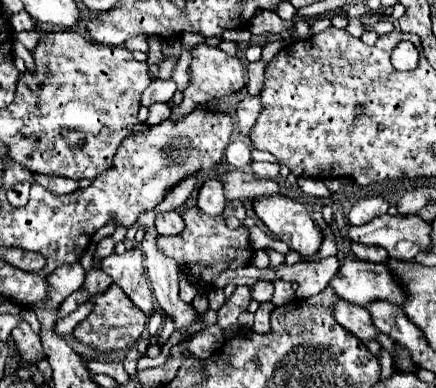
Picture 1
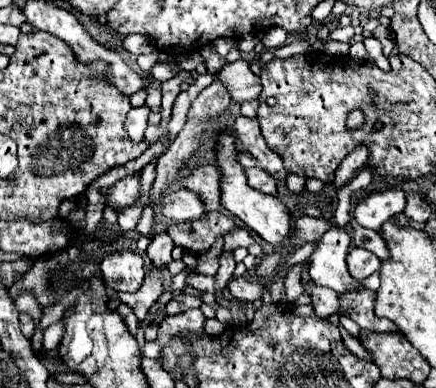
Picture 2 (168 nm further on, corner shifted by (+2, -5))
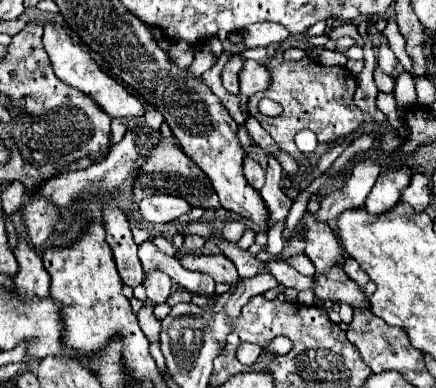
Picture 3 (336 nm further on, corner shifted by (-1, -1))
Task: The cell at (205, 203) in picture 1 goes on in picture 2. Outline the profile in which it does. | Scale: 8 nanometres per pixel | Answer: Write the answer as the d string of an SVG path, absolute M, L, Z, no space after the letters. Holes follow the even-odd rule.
M177 189L163 197L161 213L175 221L195 221L205 215L205 203L199 193L189 189Z

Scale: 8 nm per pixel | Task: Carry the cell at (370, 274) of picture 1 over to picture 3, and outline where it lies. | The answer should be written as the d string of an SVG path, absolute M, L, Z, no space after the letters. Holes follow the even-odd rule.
M310 211L304 213L300 223L304 229L304 241L306 241L304 253L314 263L316 273L324 273L332 265L344 263L342 245L328 223L316 221L316 217Z

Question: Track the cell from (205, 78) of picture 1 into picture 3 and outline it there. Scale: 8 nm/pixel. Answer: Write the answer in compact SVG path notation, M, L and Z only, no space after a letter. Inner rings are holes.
M246 61L240 73L240 93L250 97L254 93L268 89L268 85L270 85L270 73L266 65L260 65L258 61Z

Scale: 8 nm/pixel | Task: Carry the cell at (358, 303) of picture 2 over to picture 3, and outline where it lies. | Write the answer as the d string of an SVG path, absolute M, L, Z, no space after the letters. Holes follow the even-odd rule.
M334 265L334 269L328 269L328 273L316 275L314 293L318 299L330 299L334 303L346 301L354 309L368 307L362 289L354 281L350 281L350 277L342 271L340 265Z

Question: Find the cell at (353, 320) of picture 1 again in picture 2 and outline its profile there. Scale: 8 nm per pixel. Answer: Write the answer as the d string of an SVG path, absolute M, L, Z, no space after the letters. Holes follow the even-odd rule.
M311 285L309 291L307 291L313 299L313 309L317 313L317 317L323 317L323 319L329 319L331 315L339 315L339 305L341 305L341 299L337 293L333 293L331 289L321 289L317 285Z

